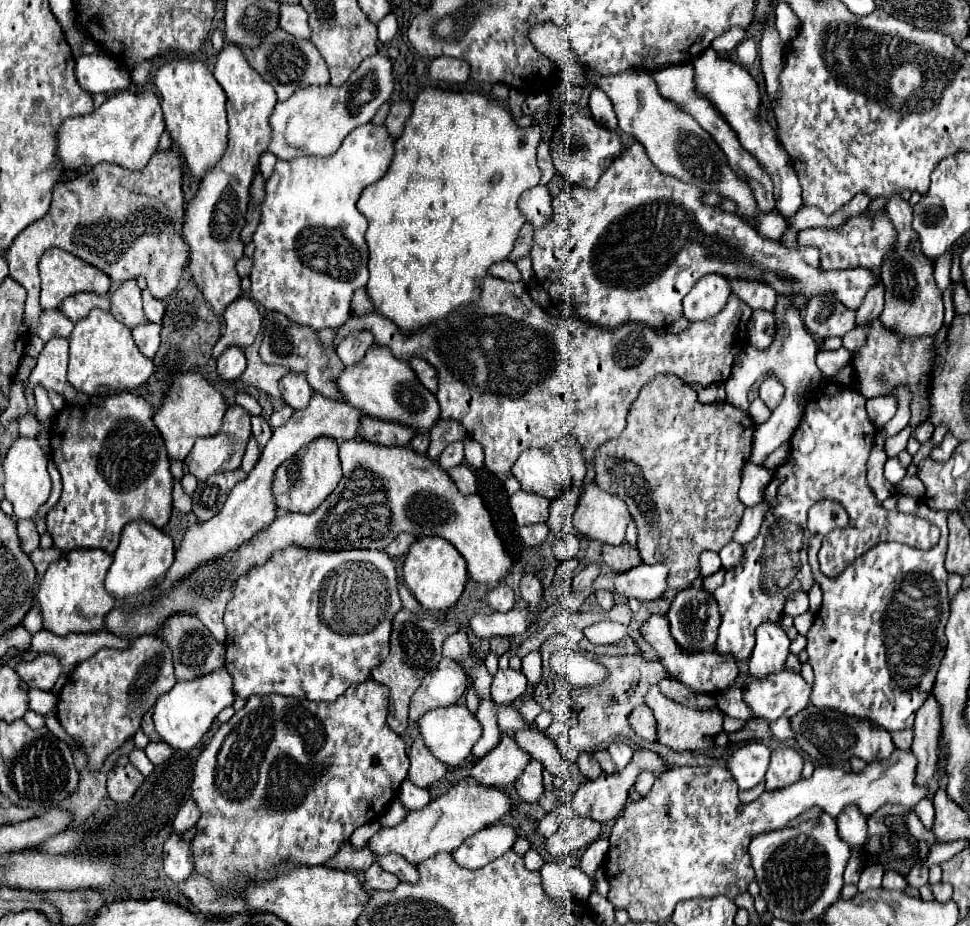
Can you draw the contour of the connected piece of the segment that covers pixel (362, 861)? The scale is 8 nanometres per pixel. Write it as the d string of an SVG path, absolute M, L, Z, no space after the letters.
M350 842L340 846L336 856L332 856L332 860L326 862L326 866L334 868L334 870L366 870L370 864L374 862L374 856L370 852L368 846L362 848L354 848Z

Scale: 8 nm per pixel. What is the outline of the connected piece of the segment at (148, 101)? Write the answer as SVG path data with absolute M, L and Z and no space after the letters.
M124 90L108 96L108 100L94 112L64 120L56 134L56 156L60 158L64 170L78 170L82 166L92 168L100 162L114 162L130 170L140 170L156 152L162 132L164 120L158 96L152 92L132 94Z

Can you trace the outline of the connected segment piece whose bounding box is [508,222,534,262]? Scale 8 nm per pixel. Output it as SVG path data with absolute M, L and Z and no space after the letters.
M526 222L526 224L522 226L520 234L518 234L516 246L514 246L512 254L508 256L508 260L516 262L516 260L520 260L520 258L524 258L524 256L530 256L530 250L532 250L532 236L534 236L534 228L532 228L532 224Z

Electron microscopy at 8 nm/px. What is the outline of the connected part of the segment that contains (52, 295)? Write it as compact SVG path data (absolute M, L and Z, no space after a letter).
M50 248L44 252L44 256L40 260L40 278L42 278L40 304L44 310L58 308L64 298L78 294L78 292L106 294L112 288L112 280L104 272L100 272L96 266L84 262L82 258L76 258L74 254L66 252L66 250L56 250L56 248Z

